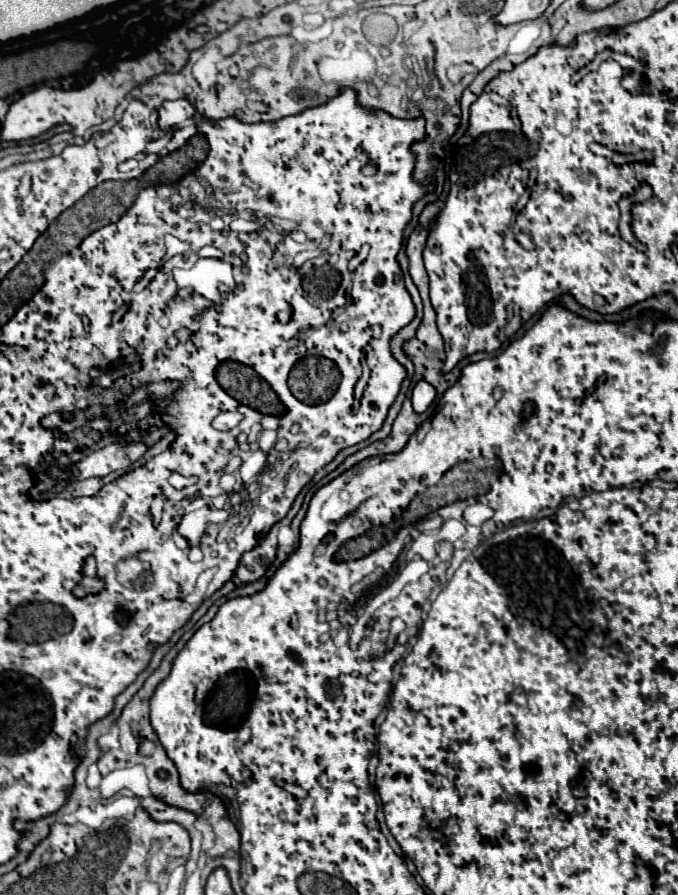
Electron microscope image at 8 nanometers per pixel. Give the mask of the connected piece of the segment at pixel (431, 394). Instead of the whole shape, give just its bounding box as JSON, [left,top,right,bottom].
[413,380,435,412]

